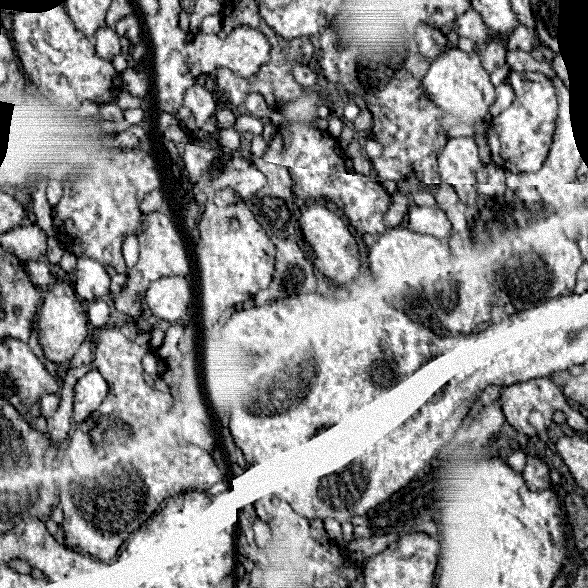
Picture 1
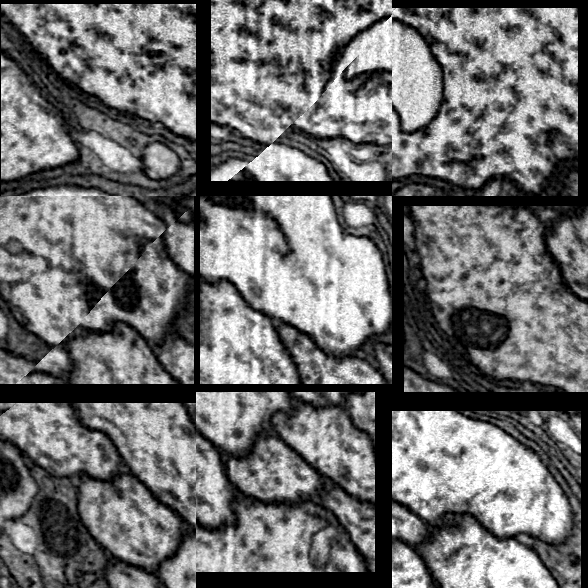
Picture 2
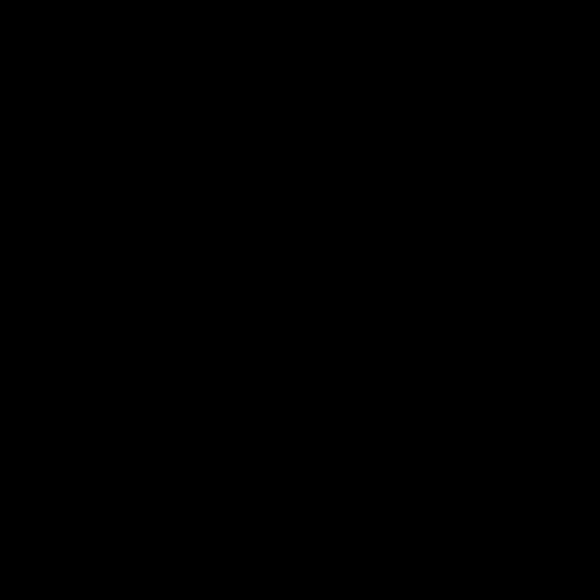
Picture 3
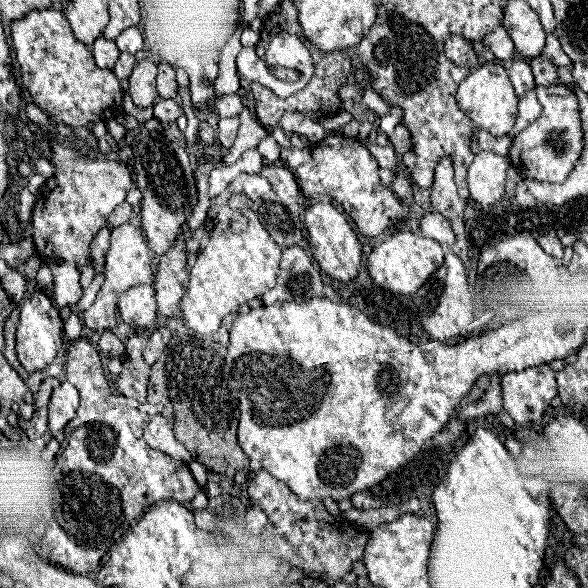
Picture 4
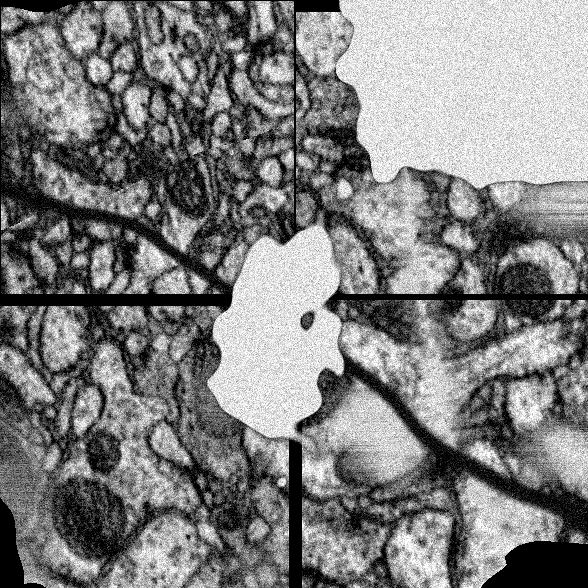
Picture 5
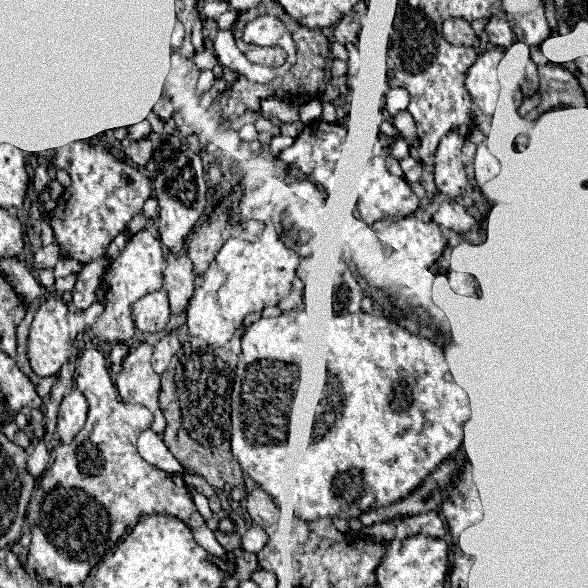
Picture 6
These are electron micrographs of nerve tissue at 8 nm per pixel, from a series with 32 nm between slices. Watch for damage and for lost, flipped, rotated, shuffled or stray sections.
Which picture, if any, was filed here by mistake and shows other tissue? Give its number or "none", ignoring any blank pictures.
2

